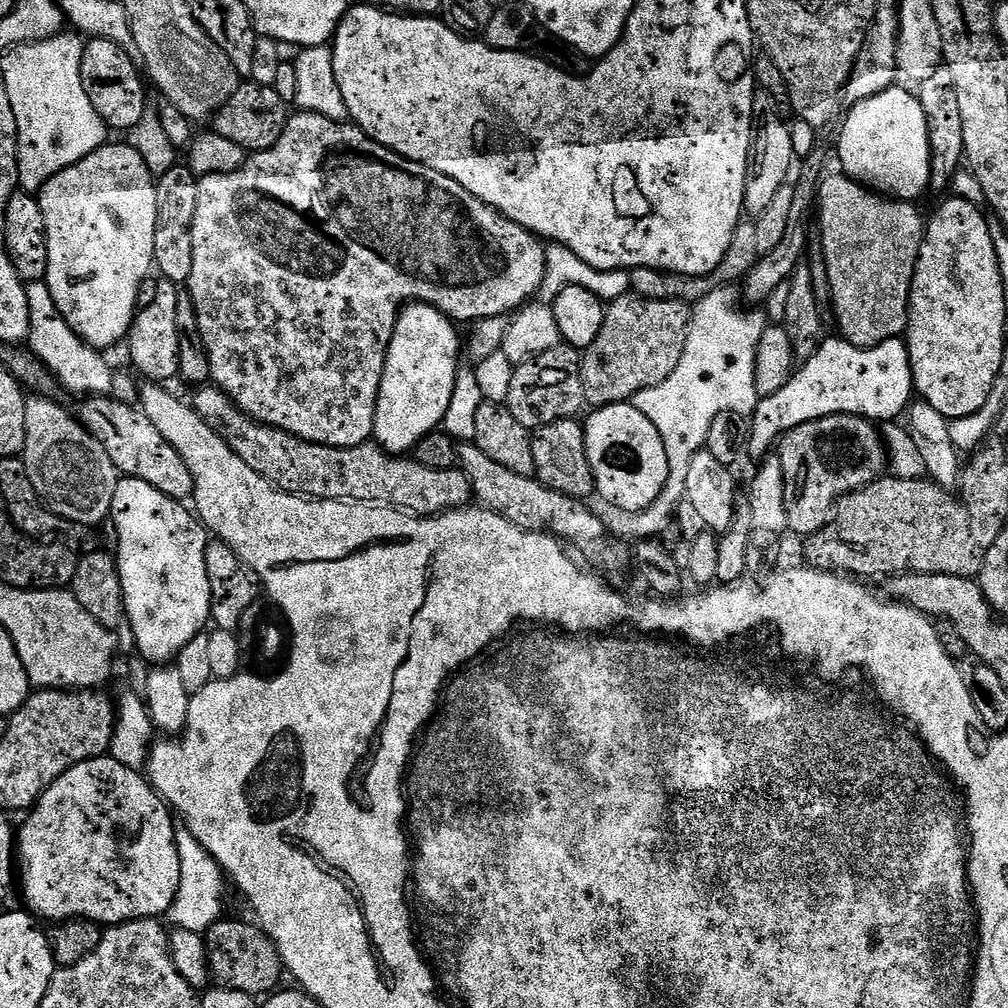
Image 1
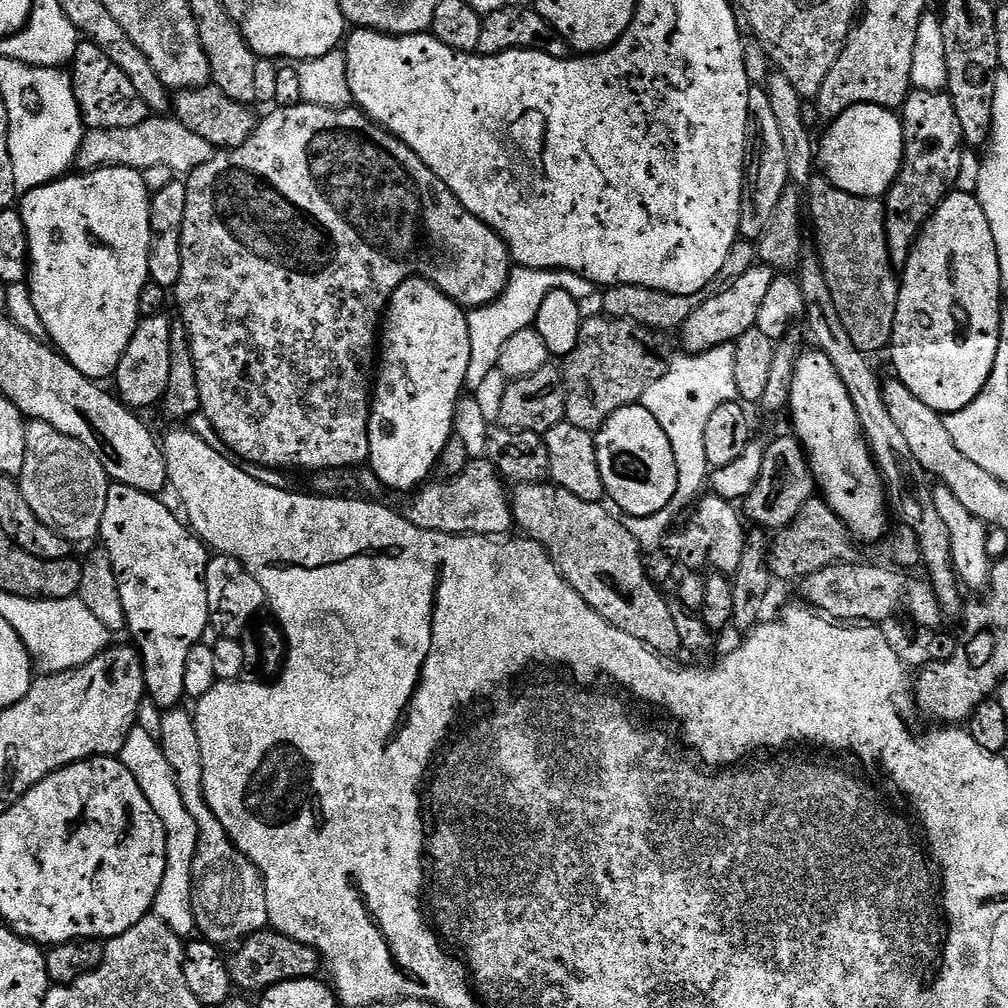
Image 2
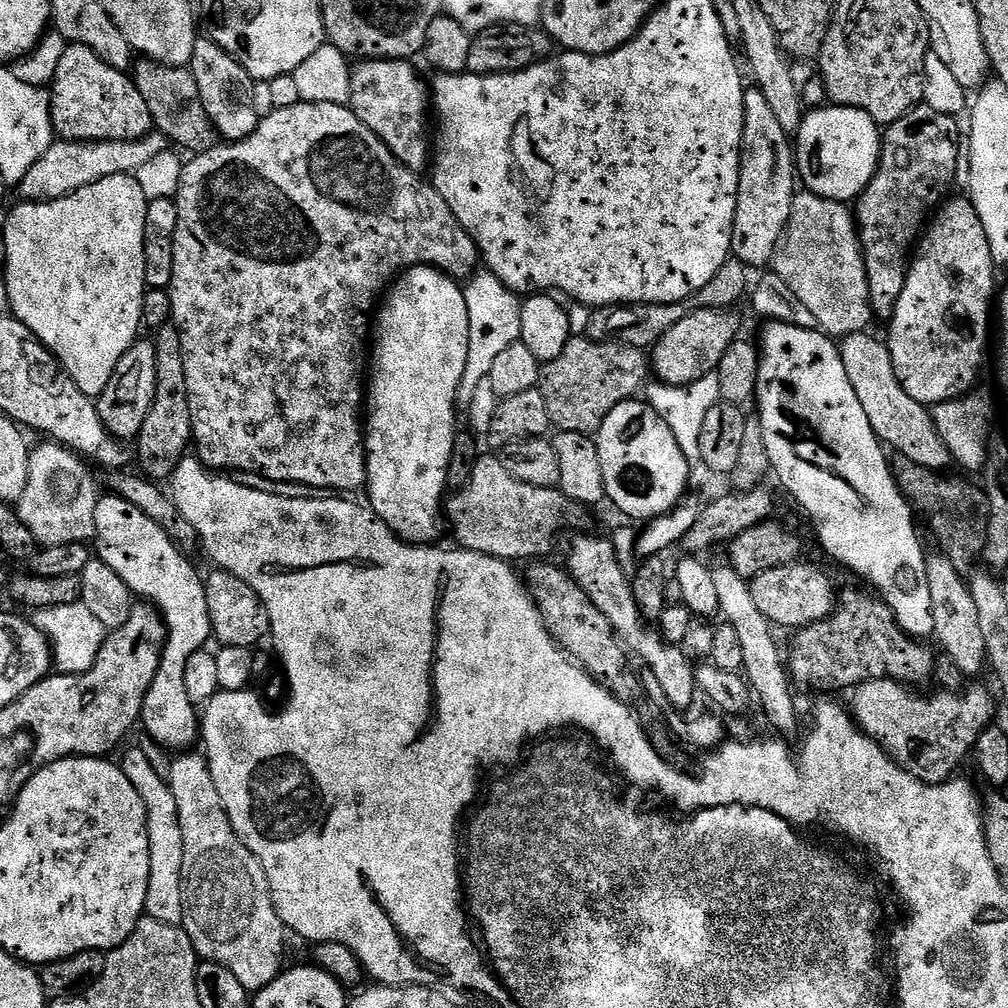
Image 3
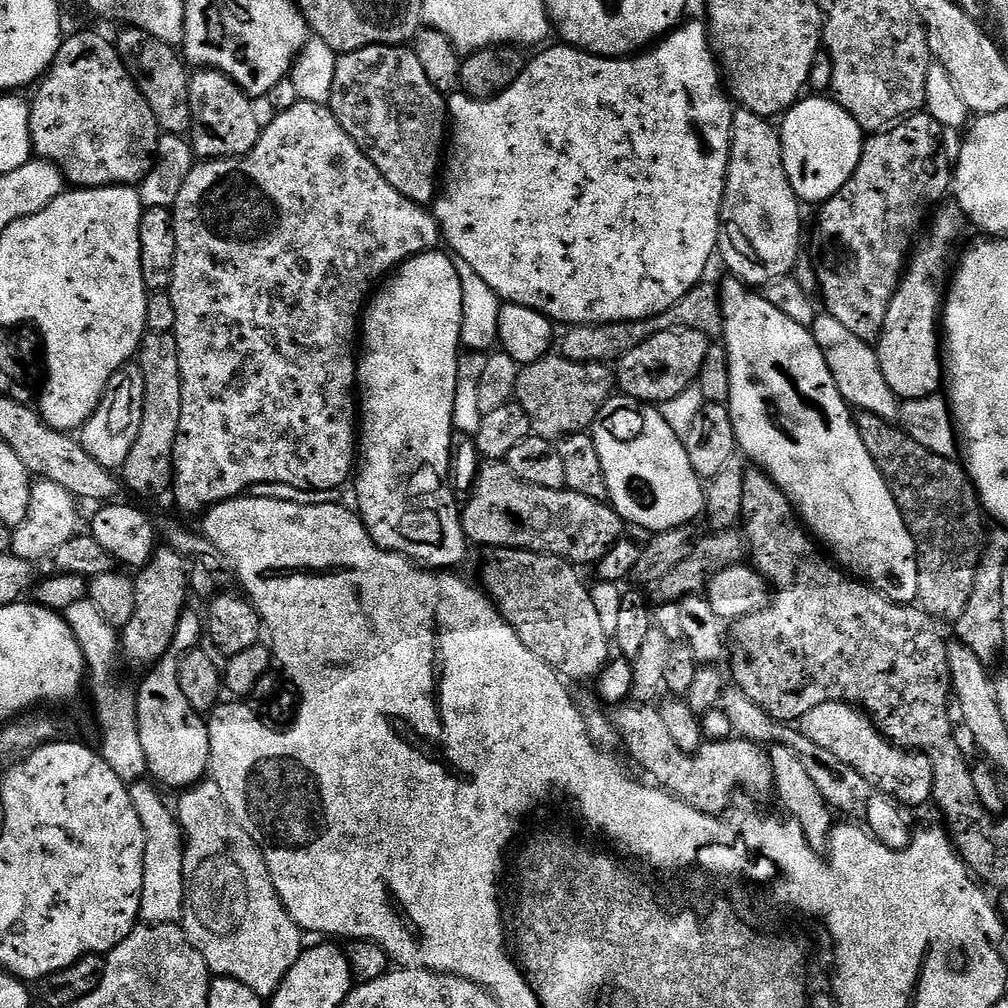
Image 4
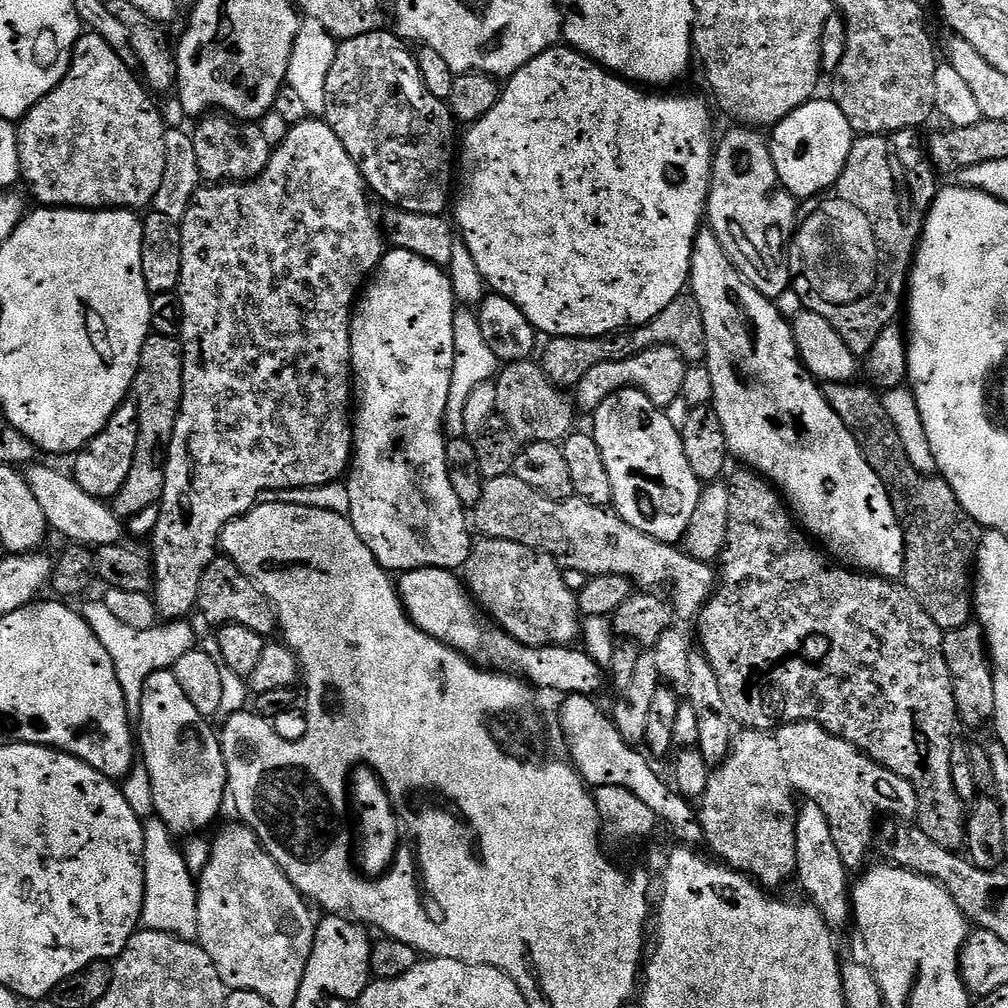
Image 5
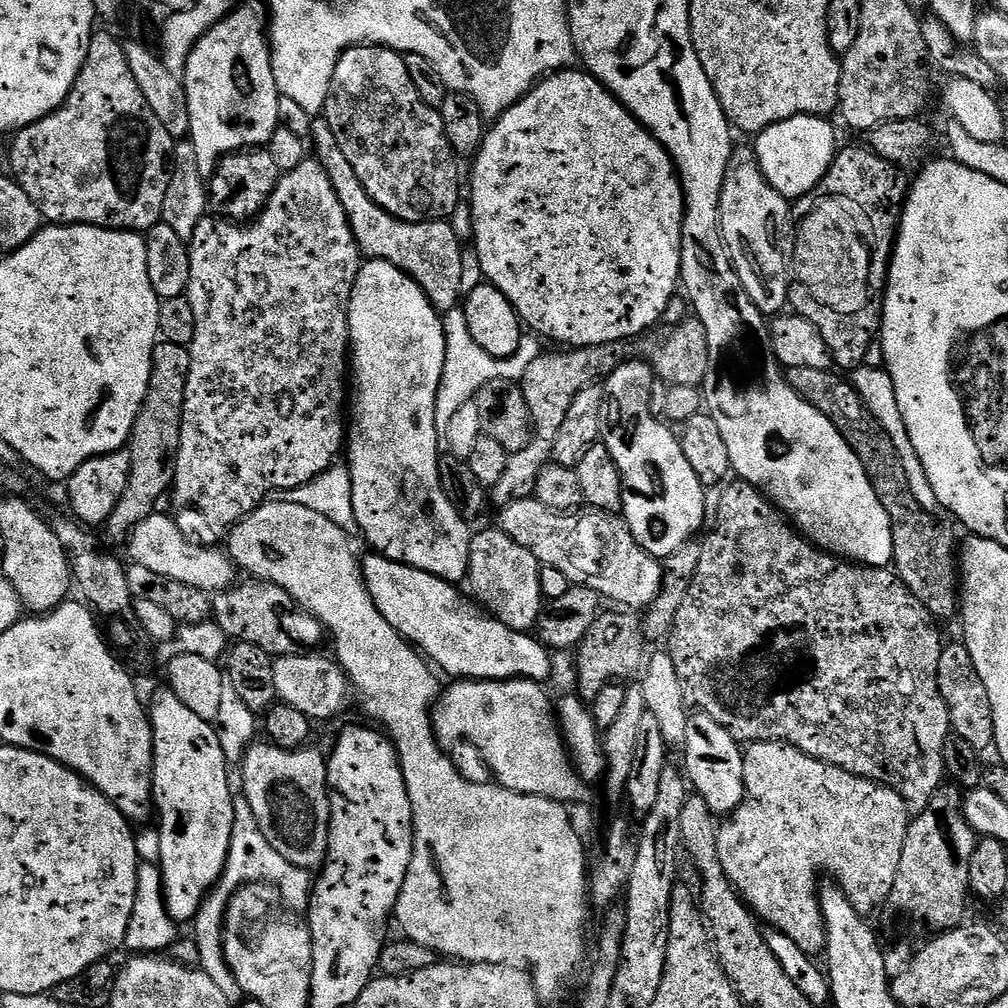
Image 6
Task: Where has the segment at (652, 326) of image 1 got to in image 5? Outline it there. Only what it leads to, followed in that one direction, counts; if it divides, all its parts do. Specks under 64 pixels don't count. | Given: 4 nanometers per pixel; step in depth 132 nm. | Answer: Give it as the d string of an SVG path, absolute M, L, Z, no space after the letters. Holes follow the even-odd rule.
M519 360L517 364L504 364L494 380L496 410L503 427L509 428L516 439L524 444L550 442L560 444L573 431L578 409L573 397L561 390L545 375L543 367L532 360Z

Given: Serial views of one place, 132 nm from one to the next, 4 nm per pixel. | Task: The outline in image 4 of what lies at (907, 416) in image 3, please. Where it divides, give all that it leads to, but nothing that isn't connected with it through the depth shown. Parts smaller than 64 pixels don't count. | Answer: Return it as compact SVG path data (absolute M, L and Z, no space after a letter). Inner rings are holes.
M827 314L817 315L810 331L822 354L826 354L826 360L844 401L860 412L878 414L884 420L895 421L900 415L902 404L886 382L886 374L882 374L877 349L869 341L858 338L858 334L846 330L846 326L838 322L838 318Z

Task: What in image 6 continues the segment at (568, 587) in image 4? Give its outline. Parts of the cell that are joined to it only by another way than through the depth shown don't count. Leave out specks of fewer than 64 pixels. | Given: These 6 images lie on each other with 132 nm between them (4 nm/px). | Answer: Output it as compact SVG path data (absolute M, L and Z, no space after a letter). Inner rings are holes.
M492 526L485 532L476 532L470 542L470 558L466 584L472 587L471 599L485 612L497 616L506 626L519 632L535 629L540 614L546 607L540 569L542 565L526 546L518 546L499 527Z

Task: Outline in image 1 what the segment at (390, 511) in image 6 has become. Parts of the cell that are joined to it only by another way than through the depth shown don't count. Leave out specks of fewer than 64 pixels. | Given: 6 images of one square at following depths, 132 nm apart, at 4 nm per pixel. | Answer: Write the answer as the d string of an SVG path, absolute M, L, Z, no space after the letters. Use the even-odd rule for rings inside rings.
M413 302L405 304L400 310L399 316L396 318L396 325L394 326L394 334L392 341L388 347L388 353L384 359L384 369L382 370L382 382L380 383L380 393L378 394L378 402L376 403L376 417L374 418L374 430L372 431L375 443L379 444L385 452L389 454L408 454L416 447L416 443L422 438L426 438L426 434L437 431L444 423L444 415L446 414L450 405L450 398L454 393L454 384L456 371L458 369L458 362L456 359L462 356L462 336L456 333L457 325L449 320L447 316L437 310L434 306L429 304L422 304Z

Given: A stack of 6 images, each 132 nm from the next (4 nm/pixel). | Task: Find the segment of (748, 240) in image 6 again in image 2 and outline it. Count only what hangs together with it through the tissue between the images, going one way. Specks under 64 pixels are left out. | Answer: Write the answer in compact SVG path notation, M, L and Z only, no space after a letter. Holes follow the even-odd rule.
M760 86L748 90L748 150L744 162L744 193L740 207L740 236L753 242L759 240L766 230L770 218L784 193L789 191L790 181L786 170L786 149L782 147L782 137L778 134L778 121L774 119L774 110L770 110L770 98Z

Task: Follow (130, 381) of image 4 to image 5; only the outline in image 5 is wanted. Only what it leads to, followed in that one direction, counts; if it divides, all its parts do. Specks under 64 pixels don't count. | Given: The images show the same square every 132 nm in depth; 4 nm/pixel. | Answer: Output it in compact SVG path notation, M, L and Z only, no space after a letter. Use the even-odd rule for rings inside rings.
M125 402L120 405L106 422L106 426L94 439L75 453L76 465L70 468L71 475L96 500L111 501L120 495L122 486L130 474L130 466L134 466L134 454L138 446L138 422L136 421L135 403Z

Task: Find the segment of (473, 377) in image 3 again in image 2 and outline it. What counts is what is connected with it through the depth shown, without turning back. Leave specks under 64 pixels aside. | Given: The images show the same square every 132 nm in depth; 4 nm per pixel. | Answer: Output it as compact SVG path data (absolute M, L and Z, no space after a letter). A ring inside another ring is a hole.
M516 266L508 273L508 281L497 300L468 312L470 366L466 366L465 389L474 390L478 386L482 386L486 374L497 371L502 346L506 346L507 340L513 334L518 334L518 330L526 330L535 325L538 309L542 306L543 299L546 298L546 294L550 294L554 290L566 290L566 294L570 294L570 298L587 302L594 292L594 285L573 272L561 272L555 268Z

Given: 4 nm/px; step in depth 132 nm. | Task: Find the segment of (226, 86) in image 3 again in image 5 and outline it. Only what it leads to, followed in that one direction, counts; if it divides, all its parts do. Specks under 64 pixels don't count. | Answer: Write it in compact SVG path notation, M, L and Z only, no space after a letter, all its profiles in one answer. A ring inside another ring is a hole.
M204 118L199 121L200 124L196 128L196 132L191 133L192 141L194 142L194 158L198 158L198 170L200 171L201 181L207 182L209 185L215 186L217 184L223 184L225 182L247 182L249 180L256 179L257 176L262 174L262 170L266 170L268 165L268 159L272 157L273 145L266 142L266 138L261 134L259 127L249 126L244 122L233 122L228 118L219 118L220 120L208 120L212 118Z

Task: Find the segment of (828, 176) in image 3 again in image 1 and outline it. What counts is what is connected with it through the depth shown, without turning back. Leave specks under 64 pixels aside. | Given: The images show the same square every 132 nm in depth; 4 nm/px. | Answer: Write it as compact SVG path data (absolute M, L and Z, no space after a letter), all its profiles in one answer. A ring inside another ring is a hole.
M901 86L887 88L874 98L851 105L847 109L848 117L840 128L840 164L843 175L870 186L873 192L881 193L893 200L919 201L924 187L929 187L932 178L932 151L926 118L922 114L919 95L907 92Z

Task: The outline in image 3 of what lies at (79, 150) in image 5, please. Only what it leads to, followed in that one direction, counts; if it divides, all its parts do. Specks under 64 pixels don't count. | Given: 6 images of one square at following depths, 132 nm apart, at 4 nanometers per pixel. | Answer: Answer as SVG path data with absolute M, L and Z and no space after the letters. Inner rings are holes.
M81 44L67 45L61 61L58 62L56 76L53 77L50 83L50 99L52 101L52 126L55 135L62 140L137 140L149 135L154 128L150 106L146 106L146 98L142 98L142 94L138 94L138 86L132 81L131 75L128 72L114 70L114 66L102 62L102 58L98 58L98 54L94 54L94 50L90 50Z

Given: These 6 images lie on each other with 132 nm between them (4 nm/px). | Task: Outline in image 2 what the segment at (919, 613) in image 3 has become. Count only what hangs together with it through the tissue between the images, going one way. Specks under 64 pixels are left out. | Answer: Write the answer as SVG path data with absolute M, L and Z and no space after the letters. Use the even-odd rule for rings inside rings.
M801 351L794 366L787 407L787 411L792 412L791 431L808 455L815 487L830 510L838 514L859 543L860 540L864 544L883 541L890 528L890 505L884 495L884 480L872 460L854 402L850 402L850 394L846 394L838 370L834 370L826 354L811 351Z

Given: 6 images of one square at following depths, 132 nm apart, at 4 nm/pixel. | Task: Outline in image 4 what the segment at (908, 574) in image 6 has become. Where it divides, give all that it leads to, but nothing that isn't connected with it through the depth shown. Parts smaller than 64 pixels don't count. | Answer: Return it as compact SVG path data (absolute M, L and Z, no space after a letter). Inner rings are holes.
M860 412L856 416L856 425L862 434L862 440L866 442L866 450L870 450L880 473L891 485L896 504L916 543L916 555L920 558L919 599L923 607L941 622L960 620L962 614L966 614L966 606L970 606L970 596L974 594L974 578L978 574L986 539L986 513L980 502L980 493L968 475L967 467L961 461L959 464L959 459L939 456L926 450L926 446L914 442L912 435L905 432L899 423L884 420L878 414Z

